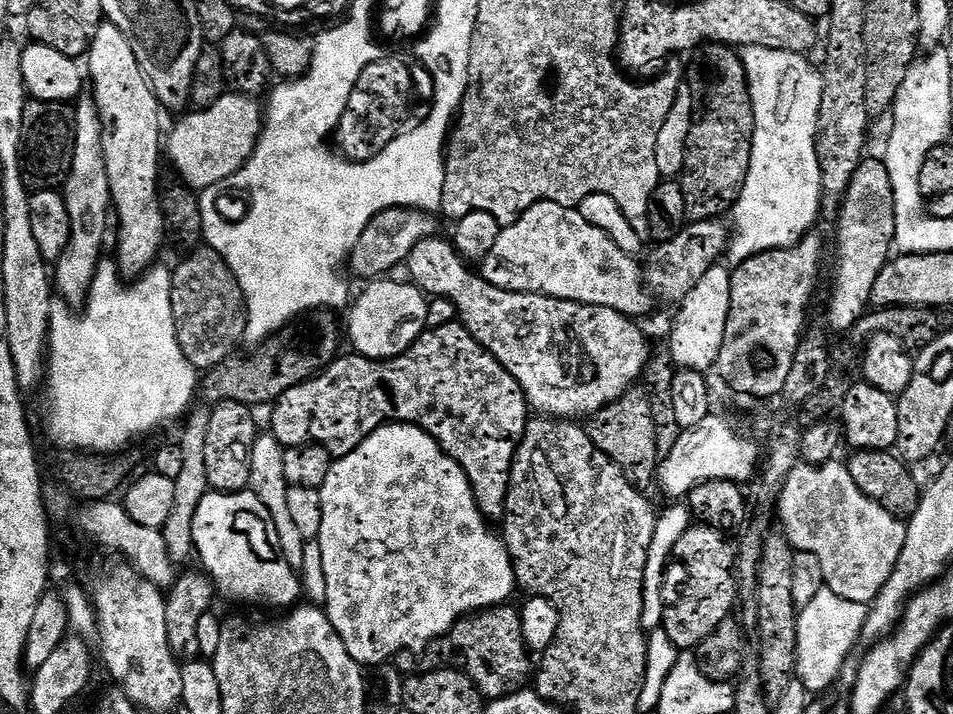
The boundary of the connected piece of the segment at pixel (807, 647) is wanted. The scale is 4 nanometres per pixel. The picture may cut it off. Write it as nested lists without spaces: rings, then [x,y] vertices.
[[[827,586],[818,592],[809,606],[801,609],[796,619],[796,678],[810,694],[822,692],[837,678],[848,654],[863,635],[867,605],[850,602],[834,594]]]

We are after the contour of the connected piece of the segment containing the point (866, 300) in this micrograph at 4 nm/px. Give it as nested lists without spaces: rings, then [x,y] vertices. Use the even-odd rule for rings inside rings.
[[[865,158],[854,170],[848,193],[840,205],[836,224],[836,285],[828,304],[828,324],[840,334],[853,328],[865,315],[872,299],[874,282],[894,252],[894,189],[890,186],[883,159]]]

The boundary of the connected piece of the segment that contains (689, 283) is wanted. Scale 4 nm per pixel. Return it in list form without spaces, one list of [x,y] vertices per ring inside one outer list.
[[[723,219],[688,222],[674,238],[655,245],[656,249],[648,256],[648,265],[642,271],[646,287],[653,297],[681,302],[690,294],[690,290],[701,281],[706,271],[727,253],[730,243],[730,228]]]

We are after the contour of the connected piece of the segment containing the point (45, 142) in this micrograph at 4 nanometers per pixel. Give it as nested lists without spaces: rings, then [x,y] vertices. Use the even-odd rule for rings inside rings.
[[[29,99],[22,114],[20,139],[20,173],[29,190],[56,190],[66,183],[74,162],[75,137],[76,113],[67,103]]]

